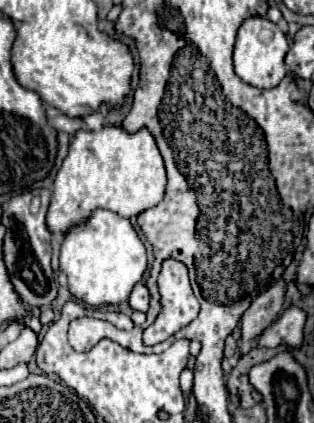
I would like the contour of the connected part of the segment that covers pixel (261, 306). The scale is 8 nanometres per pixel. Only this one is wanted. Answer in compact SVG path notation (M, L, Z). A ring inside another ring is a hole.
M278 279L268 291L260 293L242 313L242 341L254 341L276 317L284 305L286 283Z

